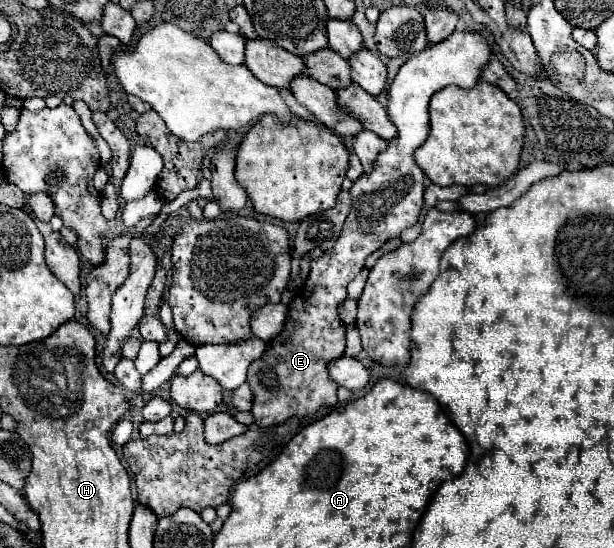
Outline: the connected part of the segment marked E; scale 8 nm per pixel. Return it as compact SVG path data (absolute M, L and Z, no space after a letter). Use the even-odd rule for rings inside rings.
M454 31L446 41L440 41L438 45L428 45L424 51L412 55L398 71L396 79L392 81L392 87L388 91L388 115L392 119L392 123L398 129L398 137L394 141L388 143L388 149L382 151L374 163L374 169L370 175L360 177L358 181L354 181L350 195L352 195L352 211L344 221L344 229L338 237L338 241L334 243L334 247L330 251L326 251L322 257L312 259L310 263L310 275L308 281L304 285L304 289L296 291L294 303L290 305L290 313L286 319L286 325L282 329L282 333L278 337L274 337L270 341L270 349L264 353L264 357L260 361L254 361L250 365L248 371L248 383L254 391L254 405L252 405L252 413L258 425L268 427L268 425L278 425L288 421L290 417L306 417L316 413L322 405L336 405L338 397L336 397L336 389L338 385L328 377L326 365L332 359L338 359L344 355L344 343L346 343L346 335L344 335L344 325L338 317L338 305L346 299L346 285L362 271L364 261L370 253L374 253L380 245L384 245L388 239L398 237L406 227L414 225L420 217L422 211L422 193L424 193L424 171L418 167L416 159L414 159L414 151L426 141L428 137L428 129L430 129L430 121L428 121L428 103L430 97L448 87L448 85L458 85L462 89L470 89L480 81L480 73L482 67L488 63L488 59L492 57L492 47L486 41L486 37L482 33L474 33L474 31ZM266 371L274 371L278 385L276 387L268 387L262 383L262 373Z

